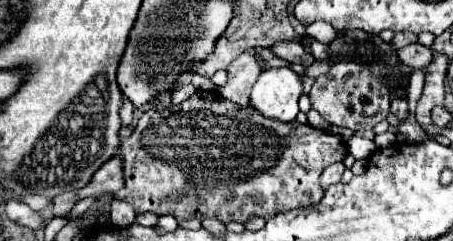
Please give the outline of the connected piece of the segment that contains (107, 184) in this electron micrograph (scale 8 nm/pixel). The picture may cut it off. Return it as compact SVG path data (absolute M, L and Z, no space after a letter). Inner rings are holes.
M114 156L112 160L108 160L106 164L102 164L100 170L96 170L96 176L90 178L92 182L88 182L84 188L80 188L76 192L78 202L88 198L88 196L100 196L104 192L114 194L116 190L122 188L124 180L122 180L122 166L120 166L120 156Z

